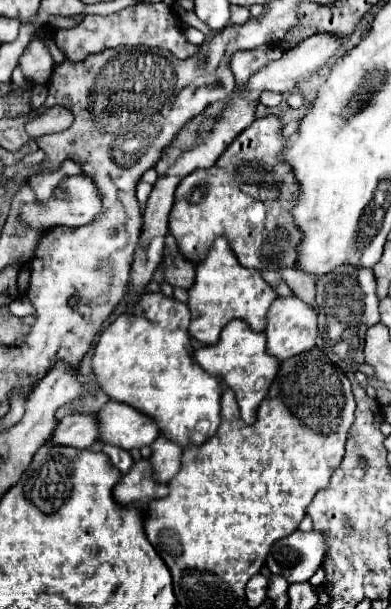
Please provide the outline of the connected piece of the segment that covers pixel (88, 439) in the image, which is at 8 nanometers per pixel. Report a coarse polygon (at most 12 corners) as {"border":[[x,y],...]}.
{"border":[[71,414],[49,442],[91,448],[99,436],[97,414]]}

